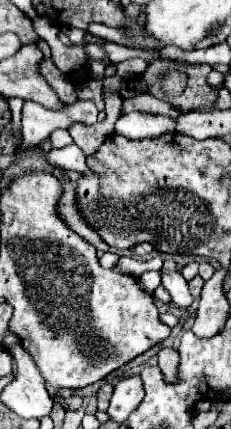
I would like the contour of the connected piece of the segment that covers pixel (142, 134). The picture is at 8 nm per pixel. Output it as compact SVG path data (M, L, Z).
M123 112L115 122L115 132L131 138L157 138L167 132L175 132L175 120L161 114L147 114L147 112Z

